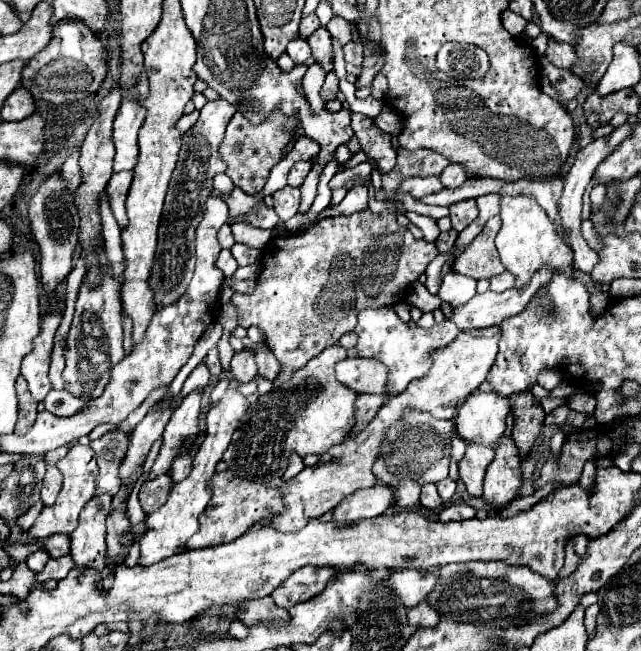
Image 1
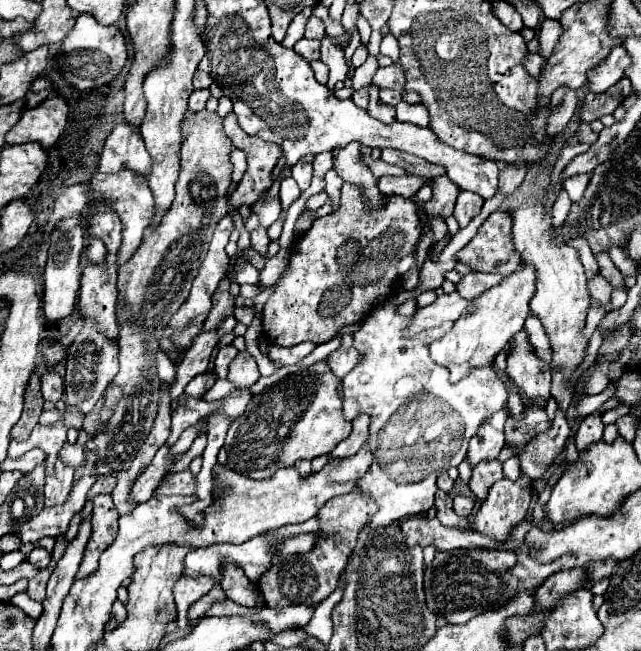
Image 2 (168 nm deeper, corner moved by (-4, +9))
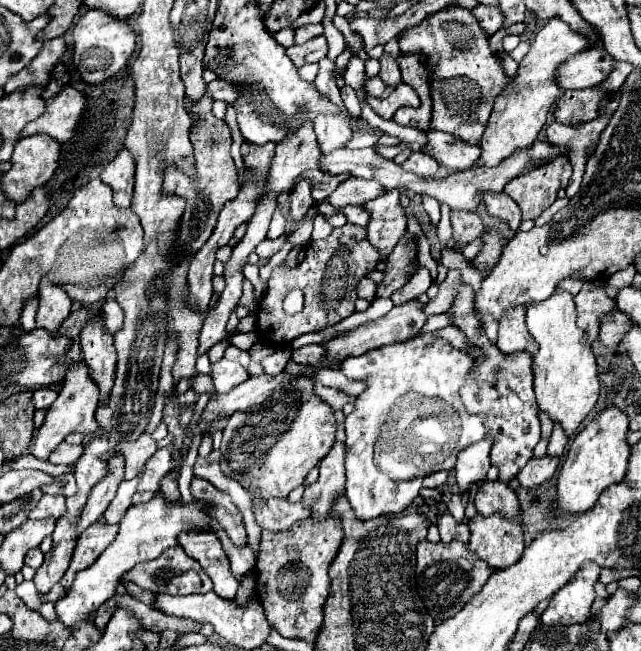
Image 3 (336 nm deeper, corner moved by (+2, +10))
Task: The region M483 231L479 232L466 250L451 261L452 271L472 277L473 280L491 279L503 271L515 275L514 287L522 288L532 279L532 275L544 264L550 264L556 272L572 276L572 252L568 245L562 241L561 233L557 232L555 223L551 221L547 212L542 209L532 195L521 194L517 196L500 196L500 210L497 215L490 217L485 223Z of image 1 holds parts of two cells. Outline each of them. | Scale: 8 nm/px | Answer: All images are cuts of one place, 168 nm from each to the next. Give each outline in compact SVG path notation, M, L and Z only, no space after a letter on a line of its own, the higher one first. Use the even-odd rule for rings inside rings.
M532 195L500 196L499 217L501 227L495 238L495 246L505 269L515 275L514 287L522 288L544 264L550 264L556 272L572 276L572 252L562 241L555 223Z
M499 214L490 217L466 250L451 261L452 271L472 277L473 280L491 279L506 271L499 257L495 238L501 227Z

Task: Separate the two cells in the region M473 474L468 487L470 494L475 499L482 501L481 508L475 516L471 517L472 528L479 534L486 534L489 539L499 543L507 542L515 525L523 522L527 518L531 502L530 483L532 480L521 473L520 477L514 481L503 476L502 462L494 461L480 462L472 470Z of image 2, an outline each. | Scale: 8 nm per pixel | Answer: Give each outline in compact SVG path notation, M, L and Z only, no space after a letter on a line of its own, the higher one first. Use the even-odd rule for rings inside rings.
M497 459L494 461L480 462L472 470L473 474L468 487L470 494L475 499L486 500L489 495L489 489L495 482L503 480L502 462Z
M523 473L515 482L507 477L495 482L479 512L471 517L472 528L489 539L507 542L515 525L528 516L532 498L530 483L532 480Z

